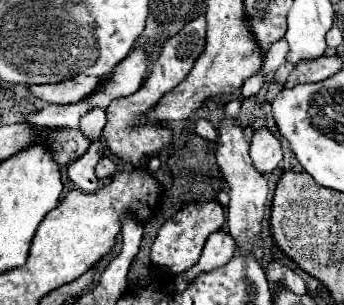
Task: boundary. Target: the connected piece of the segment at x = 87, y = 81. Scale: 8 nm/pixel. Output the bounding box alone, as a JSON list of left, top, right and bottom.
[31,76,101,104]

